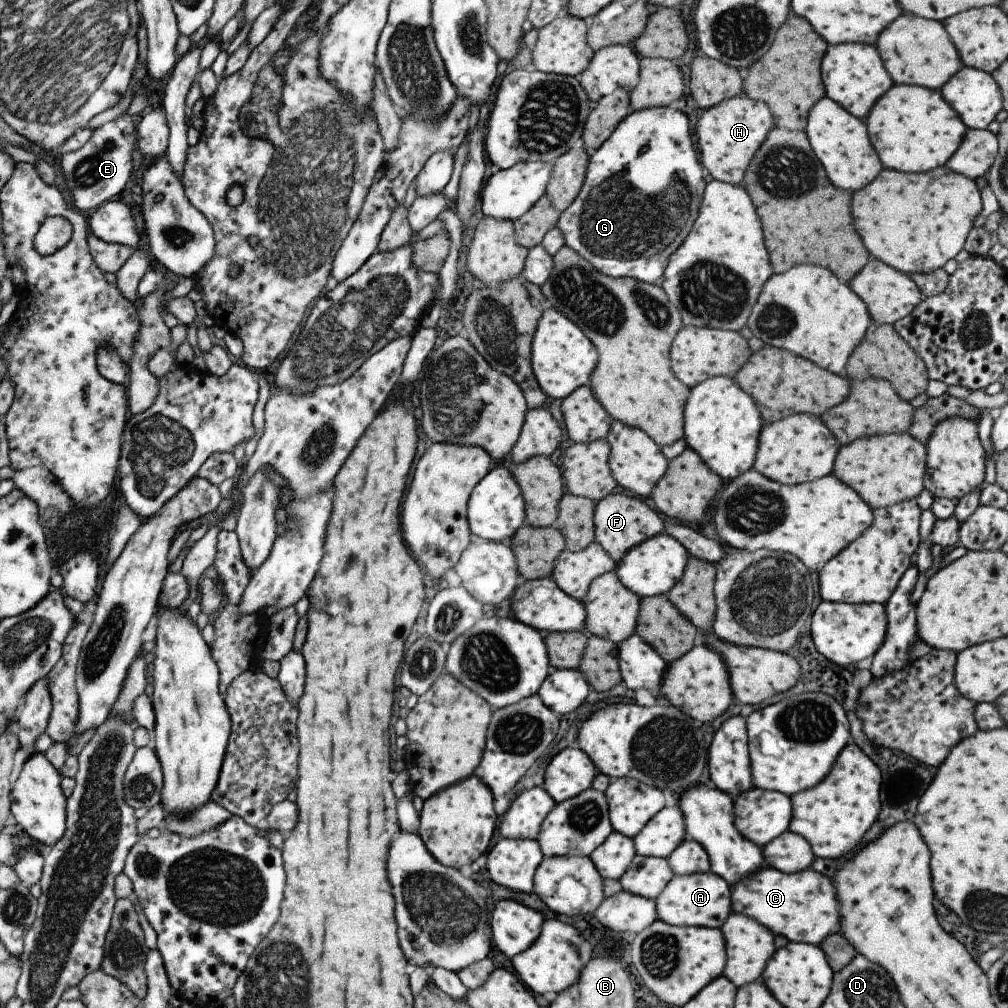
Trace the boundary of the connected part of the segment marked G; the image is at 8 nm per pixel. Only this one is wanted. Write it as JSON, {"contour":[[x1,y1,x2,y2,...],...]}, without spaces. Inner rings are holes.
{"contour":[[665,106,642,109,630,113,623,121,615,126,615,130,611,132,611,136,603,142,603,145,599,146,599,149,596,149,589,156,587,172,585,172,585,178,579,194,575,196,575,200,571,202,571,205,567,206,567,209,560,213,556,222,556,228,563,236,564,246,567,246,569,250,573,250,575,254,579,254,580,258,589,262,591,267,597,270,599,274,603,274,603,276,611,278,635,278,635,282,659,285,663,278,663,270,665,270,667,258,670,258,671,254,683,243,687,234,691,232,693,222,695,222,697,212,699,212,699,204,701,204,706,184,705,180,703,180,704,167,697,160,697,156,699,156,699,152,695,148,695,140,691,138,688,118,680,110]]}

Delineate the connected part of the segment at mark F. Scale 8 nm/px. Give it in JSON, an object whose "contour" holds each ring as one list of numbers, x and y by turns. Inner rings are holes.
{"contour":[[621,492,609,493,594,503,593,509,594,541,617,562,631,547,638,545,647,538,663,532,664,522,637,497,627,496]]}

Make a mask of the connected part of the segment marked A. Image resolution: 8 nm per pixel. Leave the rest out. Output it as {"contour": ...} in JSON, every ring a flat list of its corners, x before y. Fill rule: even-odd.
{"contour":[[713,872,674,875,655,900,657,920,677,927,721,929,731,910,731,890,723,878]]}

